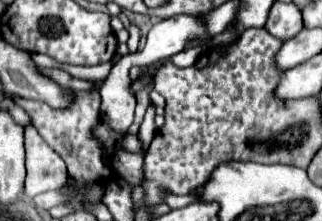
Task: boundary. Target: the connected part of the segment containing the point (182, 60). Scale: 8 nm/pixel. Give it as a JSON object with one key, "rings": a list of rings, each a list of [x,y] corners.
{"rings":[[[194,47],[194,49],[188,49],[184,53],[176,53],[176,57],[168,57],[164,61],[160,61],[160,67],[164,67],[164,63],[174,63],[180,67],[192,67],[200,55],[202,55],[202,47]]]}

